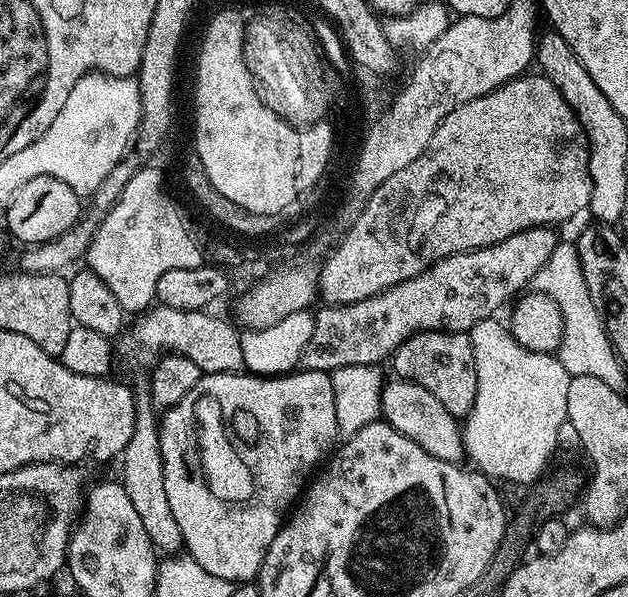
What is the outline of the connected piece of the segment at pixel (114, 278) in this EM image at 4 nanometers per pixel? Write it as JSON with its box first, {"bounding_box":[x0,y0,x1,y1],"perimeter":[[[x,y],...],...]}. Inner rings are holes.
{"bounding_box":[84,164,203,316],"perimeter":[[[154,164],[143,166],[128,180],[128,188],[120,192],[120,200],[96,228],[84,262],[108,284],[120,308],[130,316],[137,316],[155,305],[164,272],[203,265],[201,248],[192,242],[192,233],[178,215],[175,199],[170,199],[166,182]]]}

